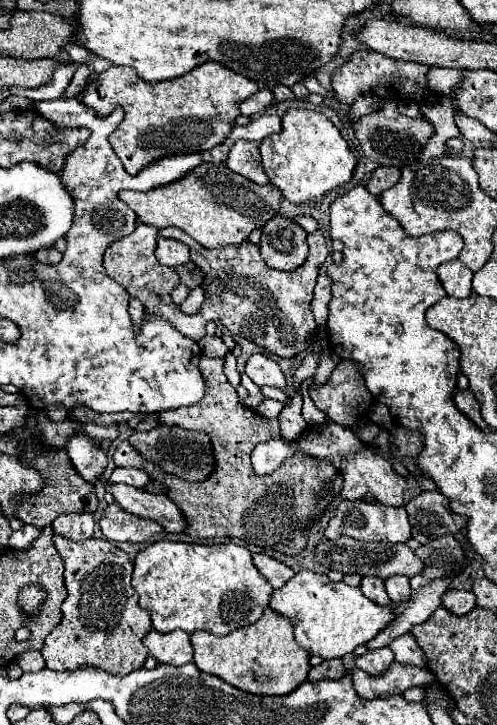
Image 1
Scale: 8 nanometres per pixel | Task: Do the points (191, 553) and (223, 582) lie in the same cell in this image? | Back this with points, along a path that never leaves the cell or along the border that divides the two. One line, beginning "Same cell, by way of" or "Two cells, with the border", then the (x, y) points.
Same cell, by way of (209, 565)

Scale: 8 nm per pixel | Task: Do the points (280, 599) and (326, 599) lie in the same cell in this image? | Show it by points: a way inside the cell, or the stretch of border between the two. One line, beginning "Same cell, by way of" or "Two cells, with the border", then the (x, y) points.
Same cell, by way of (323, 600)

